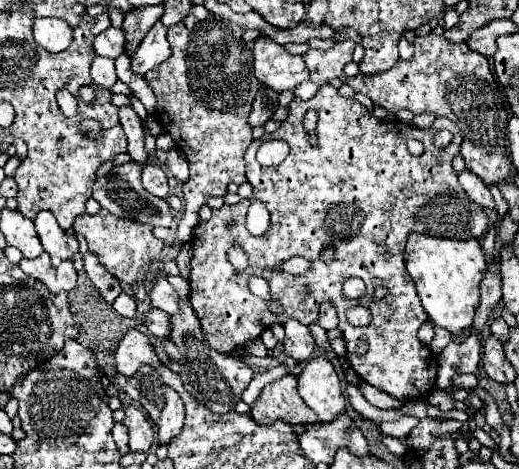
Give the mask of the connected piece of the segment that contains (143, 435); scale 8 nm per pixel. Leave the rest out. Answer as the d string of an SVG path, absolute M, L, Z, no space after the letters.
M129 403L121 405L125 409L125 419L123 425L129 429L129 449L131 451L149 451L153 445L153 429L145 413Z

